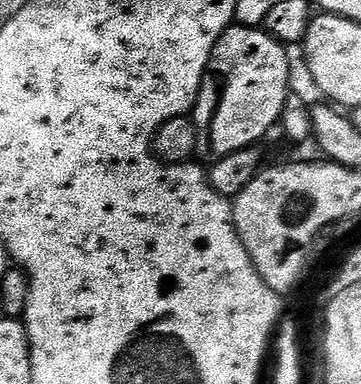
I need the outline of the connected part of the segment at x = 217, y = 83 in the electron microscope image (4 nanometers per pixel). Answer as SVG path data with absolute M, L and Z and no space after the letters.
M239 23L233 24L227 29L226 32L220 36L218 43L214 47L212 57L208 61L208 66L204 72L204 78L200 84L200 93L196 97L196 108L194 110L194 120L196 123L196 157L199 160L204 160L205 163L211 163L222 159L226 155L230 155L234 151L242 151L243 149L253 148L264 136L267 135L271 129L275 130L280 123L280 117L284 113L284 108L288 102L290 96L290 90L288 90L288 84L292 81L292 65L288 62L289 50L285 48L281 42L277 41L271 33L265 31L260 27L253 27L251 25L241 25Z

